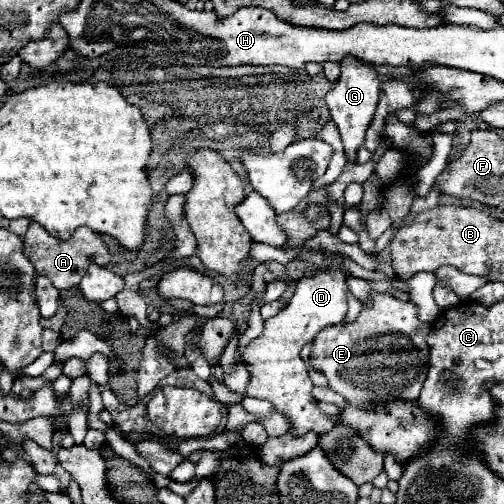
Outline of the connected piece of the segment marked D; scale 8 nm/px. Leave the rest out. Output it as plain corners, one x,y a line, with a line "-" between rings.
330,267
328,271
316,271
312,277
302,277
296,285
294,297
290,303
274,317
264,323
260,337
252,339
244,351
244,359
250,363
250,385
246,389
248,397
268,399
276,411
290,417
292,433
316,431
318,435
334,427
334,419
318,409
318,399
312,395
312,381
308,367
300,357
304,345
308,345
318,331
326,325
340,323
346,317
346,281
344,271

